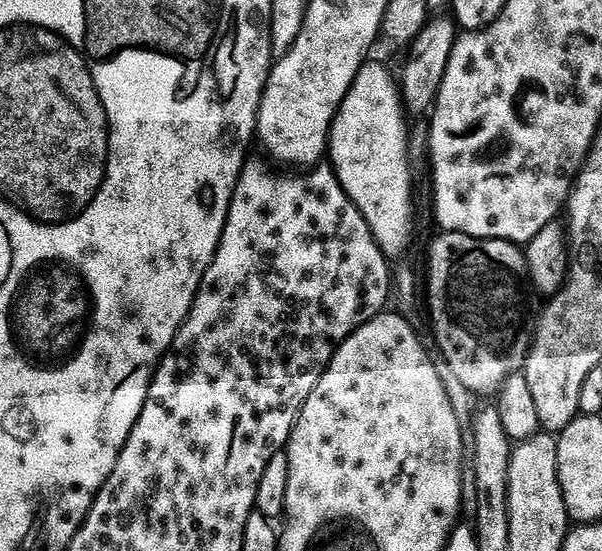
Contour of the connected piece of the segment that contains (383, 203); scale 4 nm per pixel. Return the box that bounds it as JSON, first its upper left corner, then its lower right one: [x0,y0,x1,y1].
[329,61,415,261]

